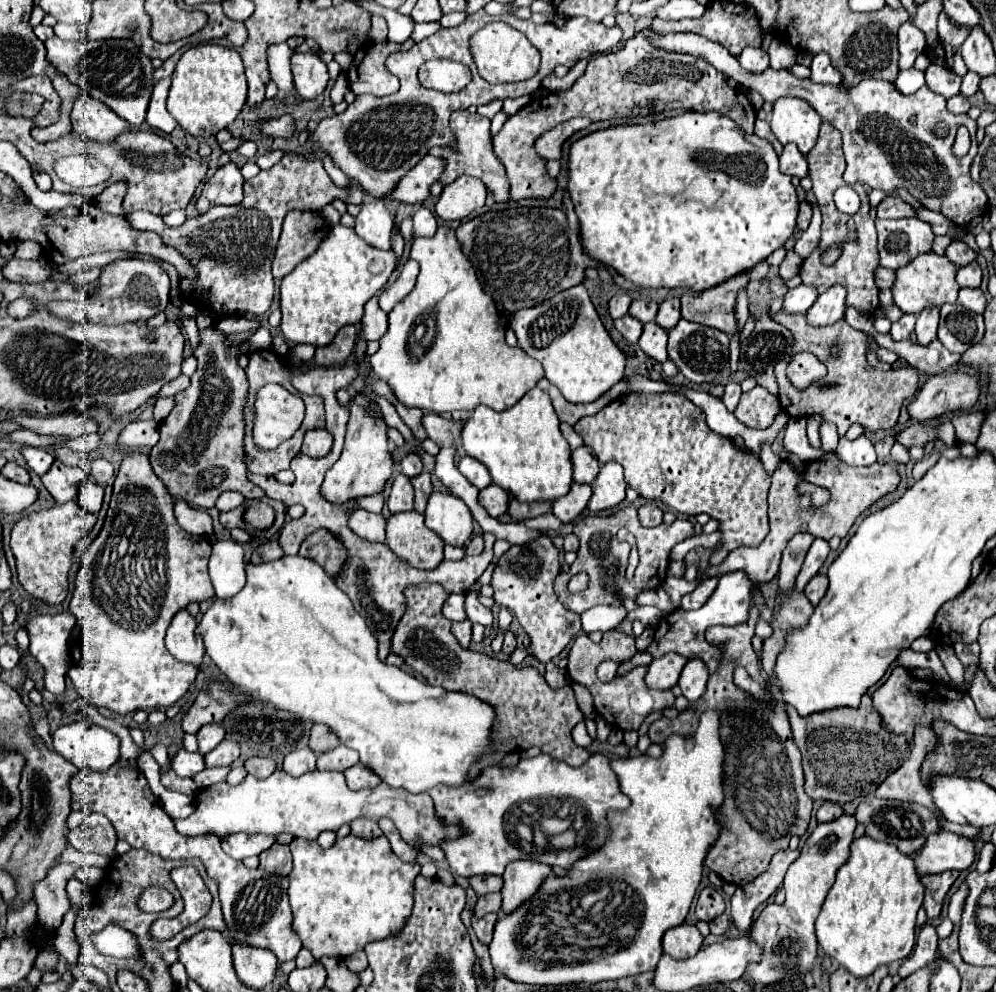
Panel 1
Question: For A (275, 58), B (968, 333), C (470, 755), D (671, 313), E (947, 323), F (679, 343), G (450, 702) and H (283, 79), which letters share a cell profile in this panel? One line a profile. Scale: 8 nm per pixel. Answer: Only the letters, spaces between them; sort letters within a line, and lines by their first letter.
A H
B E
C G
D
F

